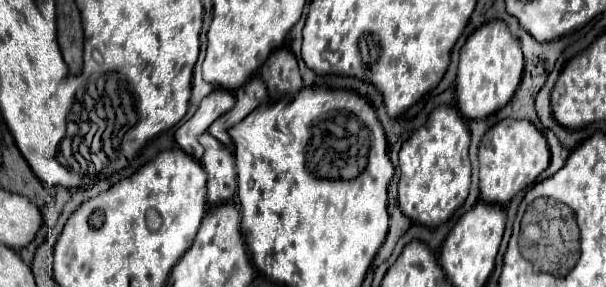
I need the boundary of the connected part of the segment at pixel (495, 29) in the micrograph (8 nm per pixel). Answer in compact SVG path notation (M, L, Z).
M491 20L477 28L461 48L457 70L457 106L467 120L481 120L503 108L515 94L523 74L523 54L519 42L511 36L509 28L501 20Z

